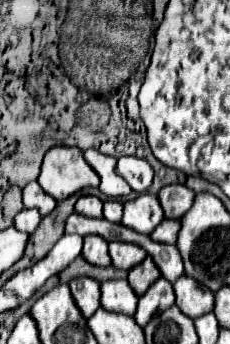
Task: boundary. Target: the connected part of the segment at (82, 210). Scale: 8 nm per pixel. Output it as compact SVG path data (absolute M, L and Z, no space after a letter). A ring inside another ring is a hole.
M81 196L75 204L75 212L89 218L103 218L103 202L97 196Z

